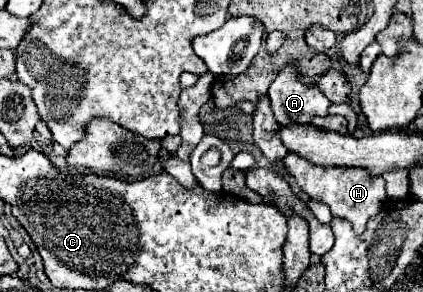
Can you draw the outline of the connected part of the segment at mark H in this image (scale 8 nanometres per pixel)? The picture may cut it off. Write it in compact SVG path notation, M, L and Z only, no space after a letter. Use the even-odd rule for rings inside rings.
M289 152L283 160L283 166L289 170L291 176L299 182L301 190L307 192L313 200L319 200L331 208L331 214L337 218L345 218L353 224L355 234L363 234L367 228L367 222L371 216L375 216L381 208L381 204L387 200L385 196L385 180L381 176L371 176L367 170L345 170L345 168L333 168L323 170L311 162L305 162L305 158Z

